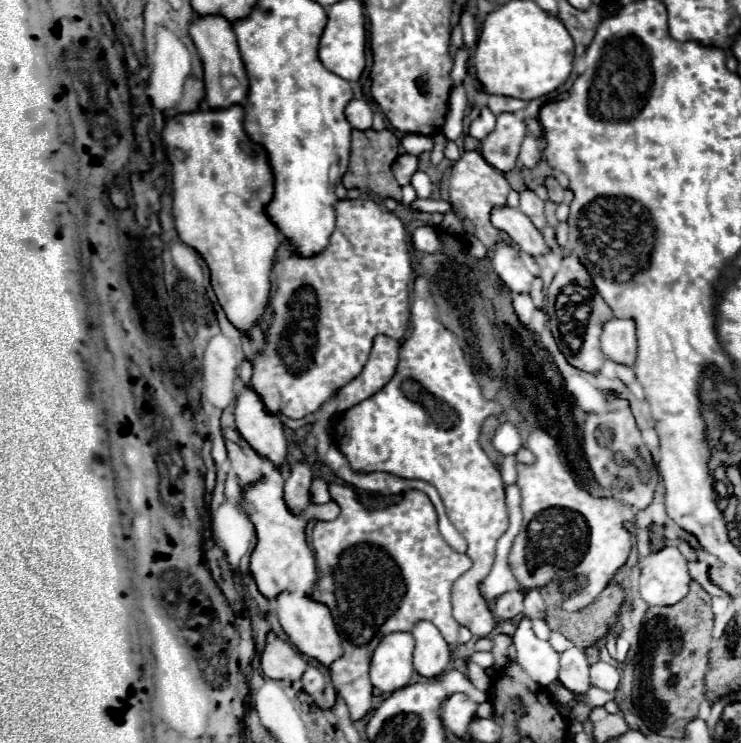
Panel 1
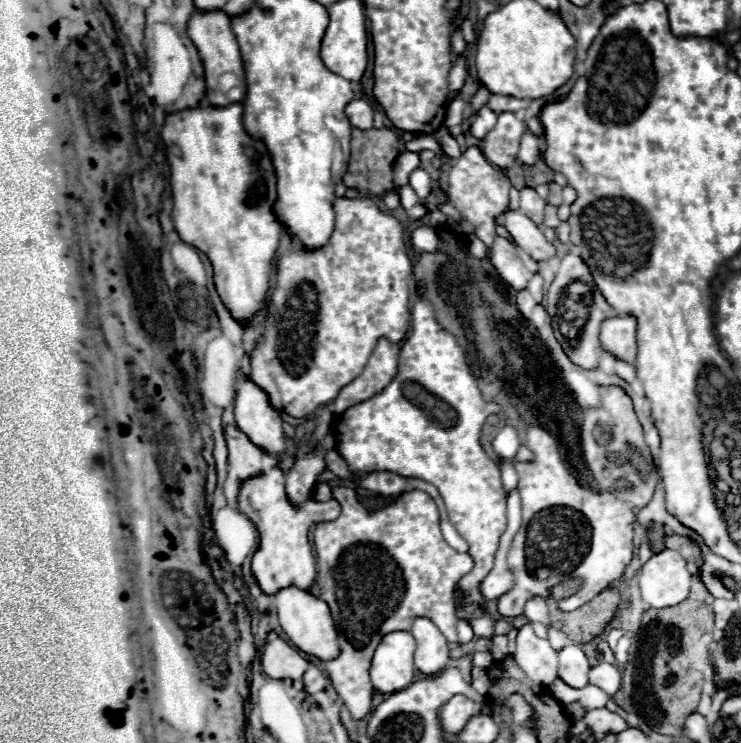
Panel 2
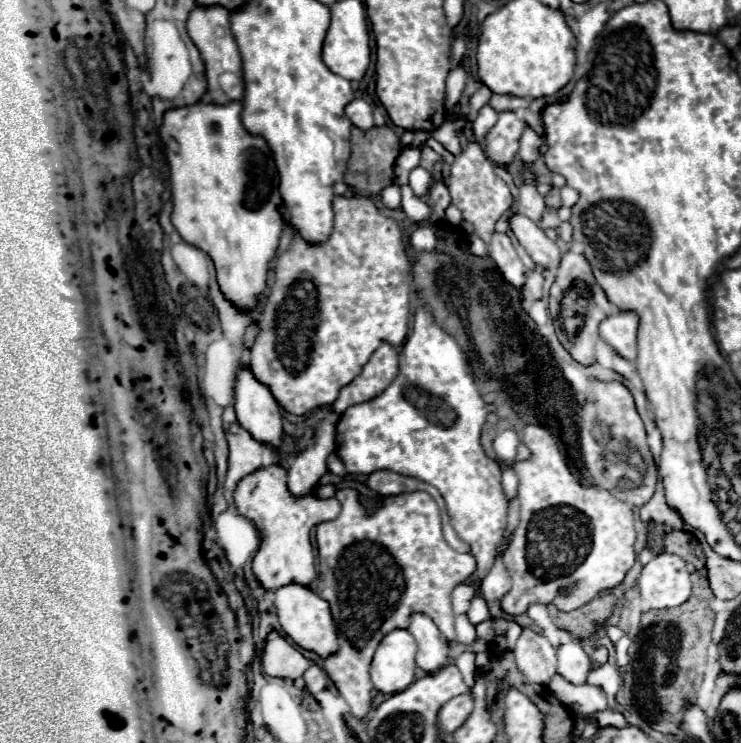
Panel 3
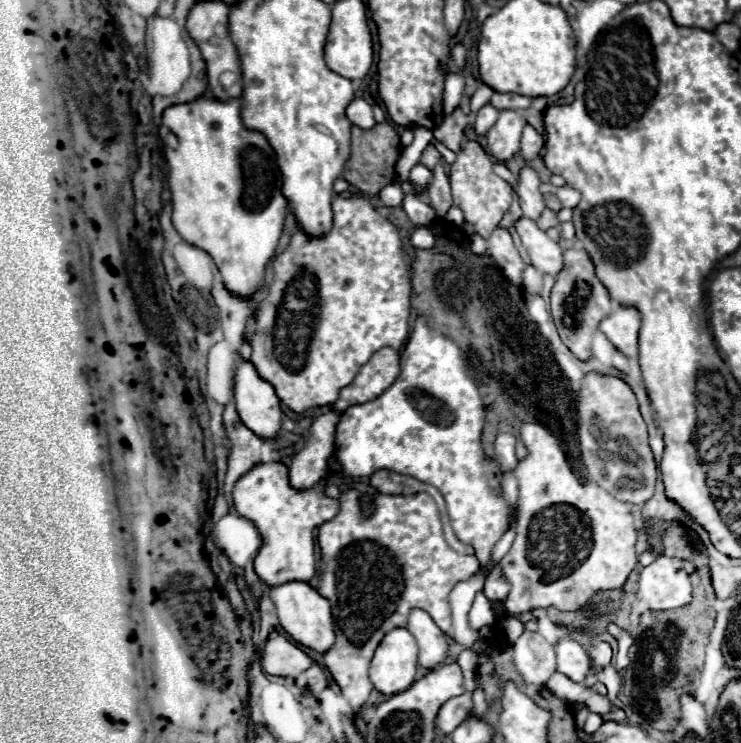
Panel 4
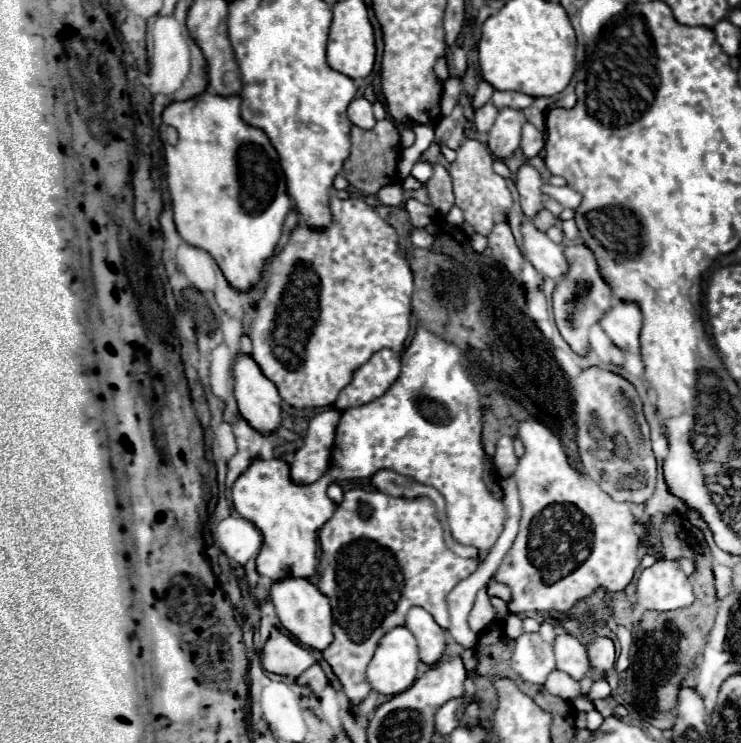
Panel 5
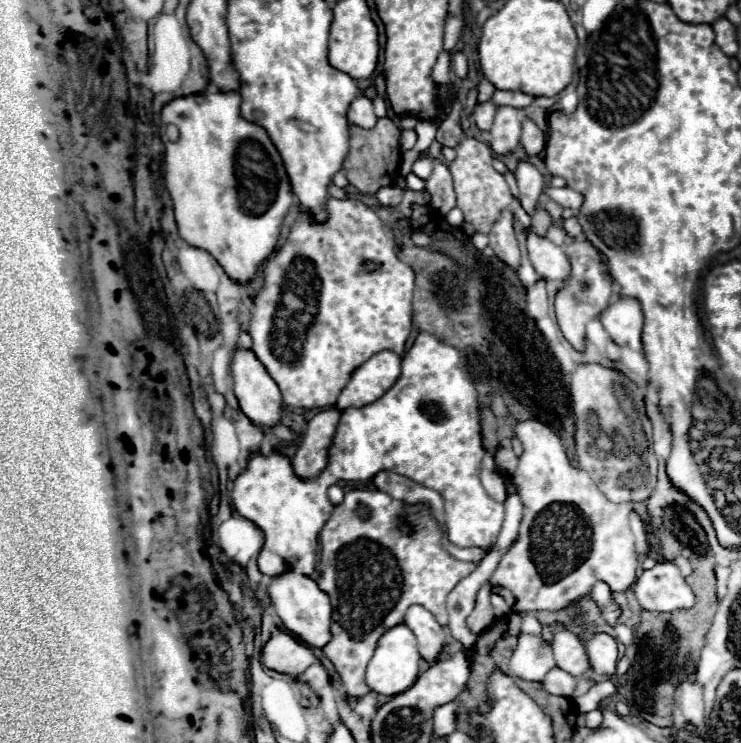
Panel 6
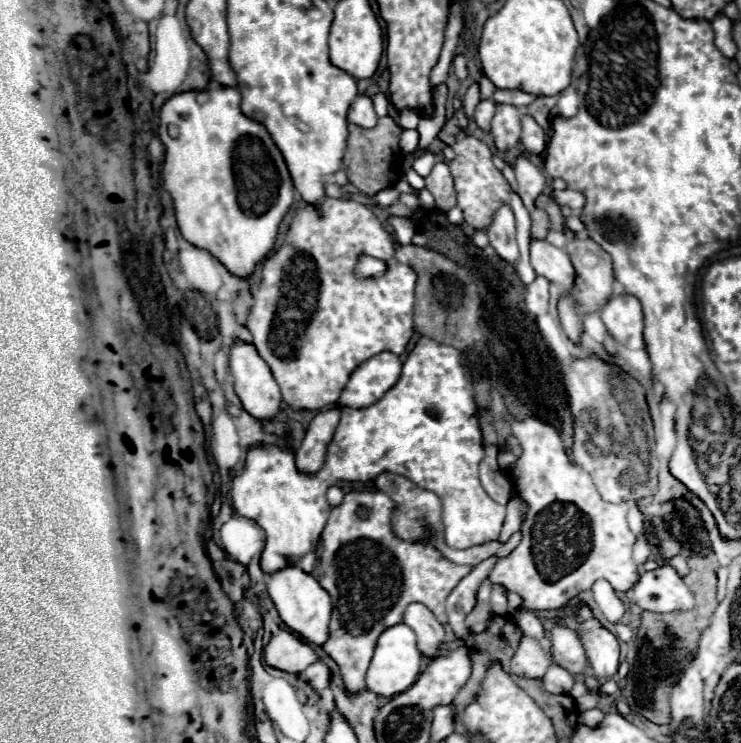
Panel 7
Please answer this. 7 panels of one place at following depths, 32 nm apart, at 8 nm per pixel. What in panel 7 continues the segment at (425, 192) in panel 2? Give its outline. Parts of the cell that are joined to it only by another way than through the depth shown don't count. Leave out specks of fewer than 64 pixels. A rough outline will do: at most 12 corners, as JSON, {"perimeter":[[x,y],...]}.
{"perimeter":[[430,150],[420,152],[414,168],[422,178],[430,174],[436,158]]}

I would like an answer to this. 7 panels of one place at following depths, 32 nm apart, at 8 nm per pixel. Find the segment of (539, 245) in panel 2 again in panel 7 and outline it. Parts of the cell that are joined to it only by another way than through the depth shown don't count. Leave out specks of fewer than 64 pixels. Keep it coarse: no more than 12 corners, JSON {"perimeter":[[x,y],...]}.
{"perimeter":[[530,238],[538,276],[572,286],[572,262],[562,248]]}

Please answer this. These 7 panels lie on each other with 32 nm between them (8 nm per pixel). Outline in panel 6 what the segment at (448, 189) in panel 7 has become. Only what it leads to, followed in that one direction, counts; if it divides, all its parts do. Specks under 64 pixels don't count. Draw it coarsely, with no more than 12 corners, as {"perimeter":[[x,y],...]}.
{"perimeter":[[434,164],[426,180],[432,208],[446,216],[456,206],[446,164]]}

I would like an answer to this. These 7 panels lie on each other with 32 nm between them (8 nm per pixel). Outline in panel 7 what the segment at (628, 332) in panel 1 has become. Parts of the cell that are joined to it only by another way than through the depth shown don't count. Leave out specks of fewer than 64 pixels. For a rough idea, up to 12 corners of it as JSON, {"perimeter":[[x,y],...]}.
{"perimeter":[[612,296],[600,316],[616,342],[644,346],[642,308],[634,296]]}

